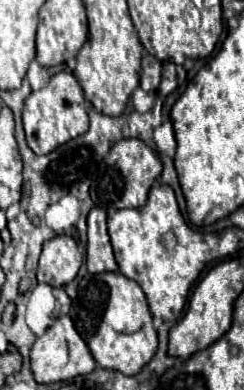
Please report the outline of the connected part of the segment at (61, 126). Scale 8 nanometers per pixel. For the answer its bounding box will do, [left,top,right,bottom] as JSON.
[24,71,88,155]

